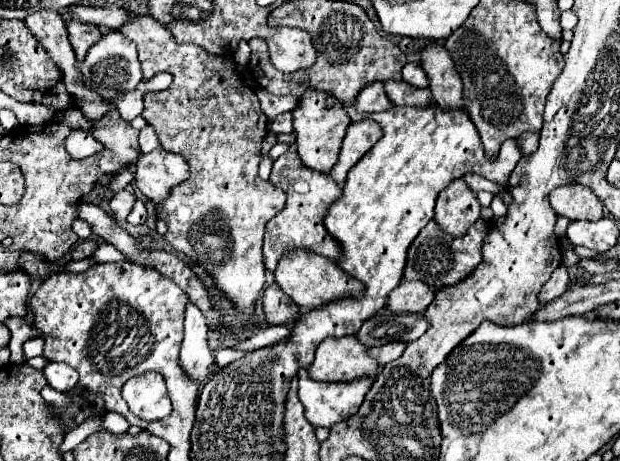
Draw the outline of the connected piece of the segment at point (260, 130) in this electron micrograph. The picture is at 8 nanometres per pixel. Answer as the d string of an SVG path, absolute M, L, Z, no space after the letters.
M138 16L120 28L120 32L136 42L138 60L142 62L142 80L156 76L158 72L168 72L174 76L170 88L162 92L146 92L144 94L144 120L156 130L156 136L164 150L182 154L188 164L192 176L176 186L176 190L156 208L156 214L168 224L166 240L174 246L176 252L182 252L194 258L198 264L206 266L206 270L214 276L220 290L236 304L236 310L242 314L242 320L254 316L254 304L258 294L264 288L264 258L262 258L262 238L264 226L270 218L274 218L282 208L286 194L276 188L268 180L260 180L258 164L262 158L262 140L268 134L268 118L260 108L260 100L240 72L236 72L236 64L232 58L208 56L204 48L196 44L180 44L172 38L172 34L162 28L152 16Z

